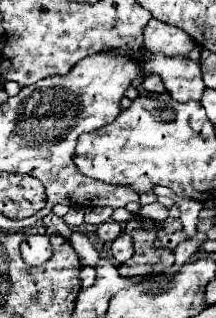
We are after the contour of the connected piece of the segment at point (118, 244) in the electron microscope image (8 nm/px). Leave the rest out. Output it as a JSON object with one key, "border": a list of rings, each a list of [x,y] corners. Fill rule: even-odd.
{"border":[[[125,232],[119,236],[119,238],[115,238],[113,240],[113,244],[111,244],[111,254],[113,254],[113,258],[119,262],[119,264],[123,264],[123,262],[127,262],[131,256],[133,256],[133,240],[131,240],[131,236],[127,236]]]}

